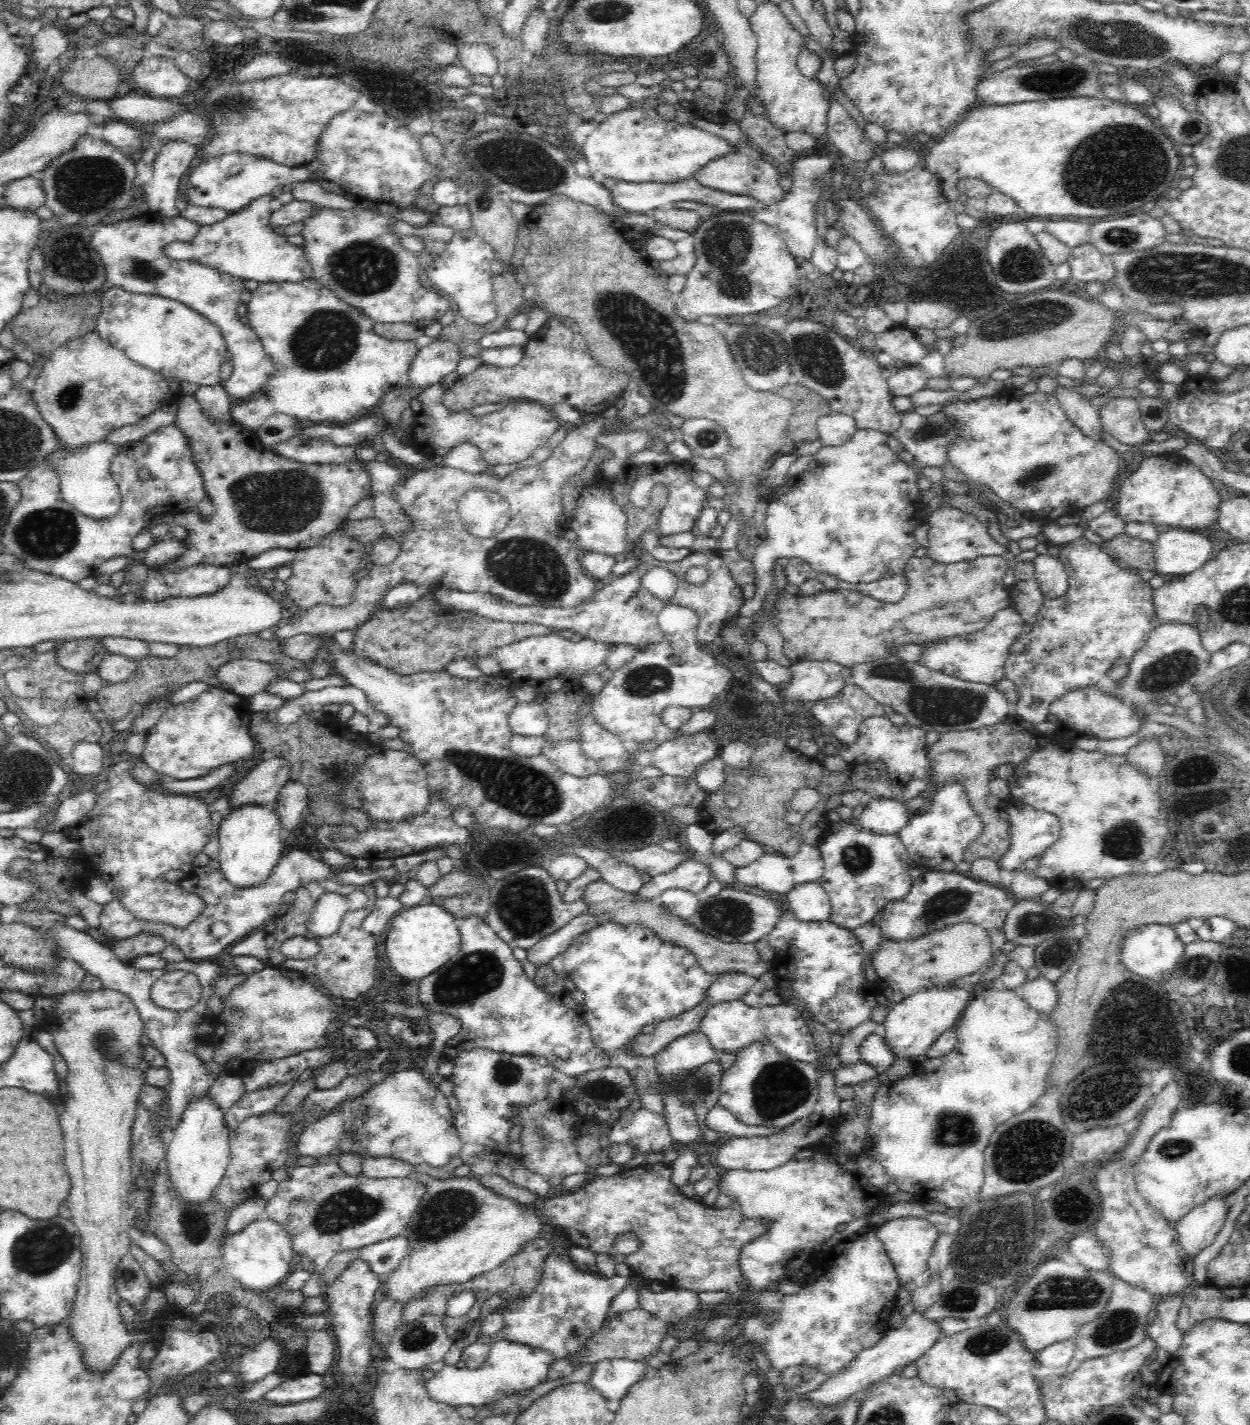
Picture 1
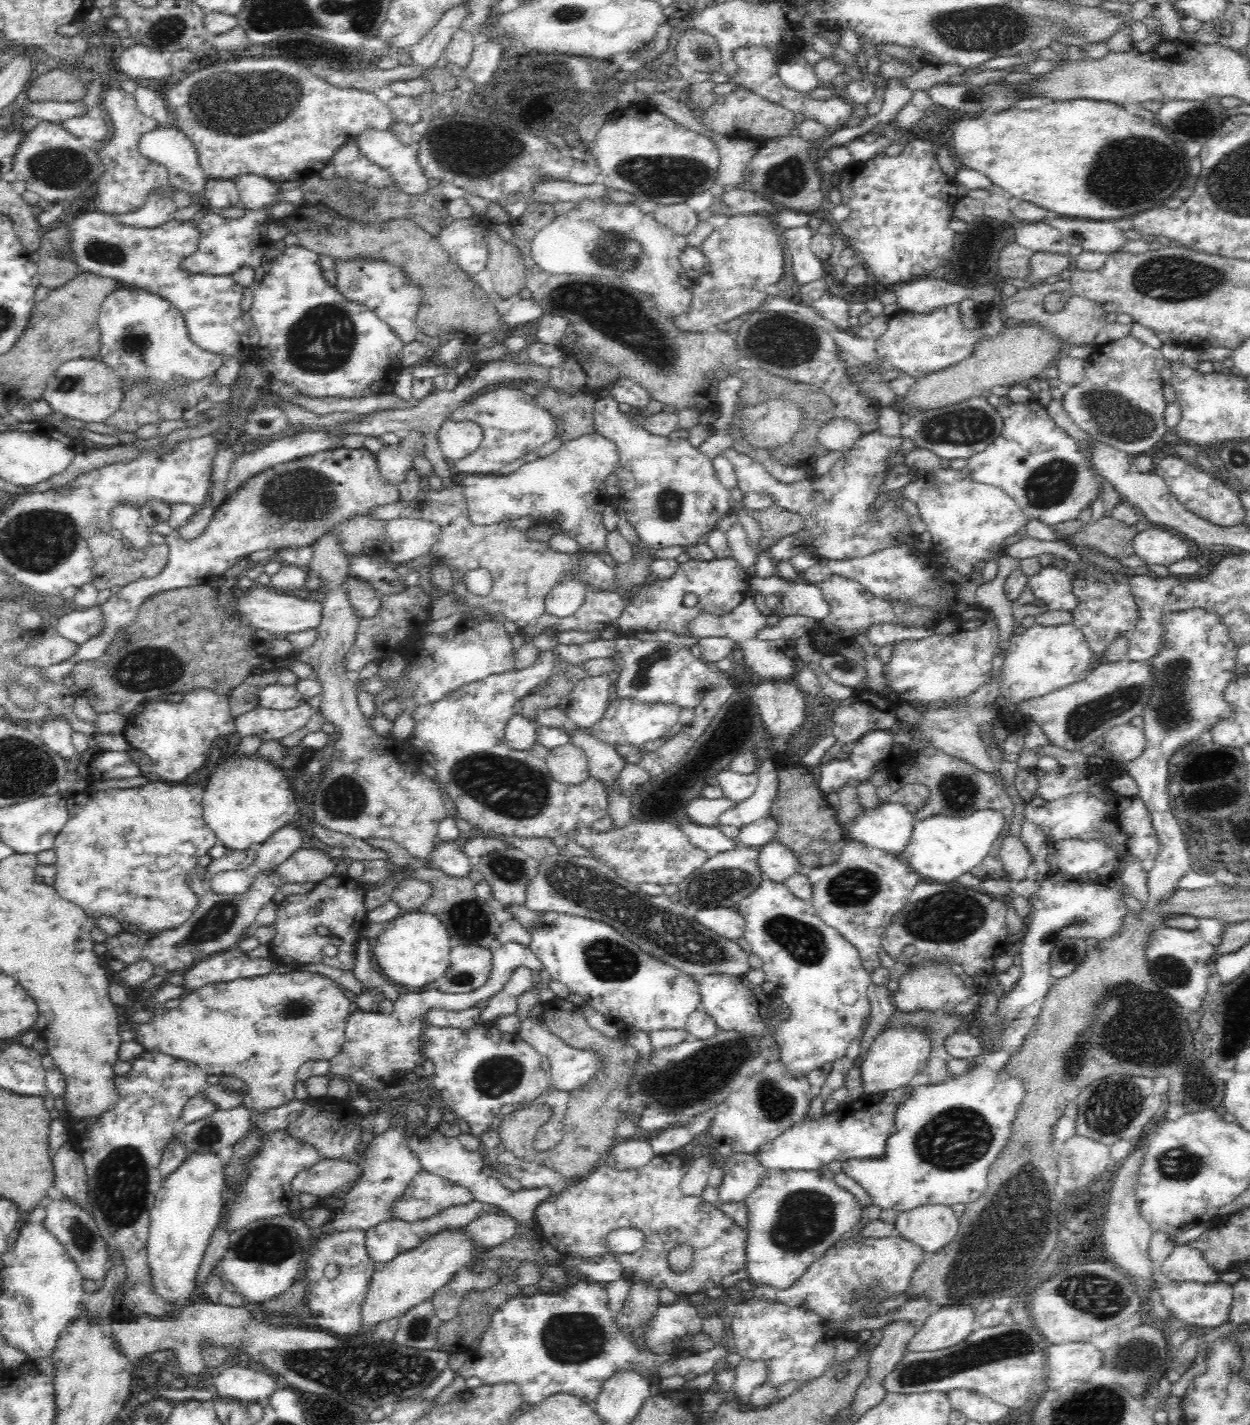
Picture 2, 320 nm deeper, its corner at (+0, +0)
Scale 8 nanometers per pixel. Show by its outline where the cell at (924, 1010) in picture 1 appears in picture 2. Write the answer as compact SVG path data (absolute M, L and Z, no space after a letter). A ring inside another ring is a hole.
M892 1027L874 1037L859 1066L864 1097L884 1096L888 1092L913 1085L914 1076L923 1072L930 1054L928 1033L920 1027Z

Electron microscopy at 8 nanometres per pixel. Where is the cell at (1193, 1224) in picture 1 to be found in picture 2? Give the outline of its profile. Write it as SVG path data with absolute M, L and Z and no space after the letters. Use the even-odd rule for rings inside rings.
M1175 1245L1172 1254L1162 1262L1158 1270L1172 1282L1197 1282L1209 1284L1218 1281L1218 1273L1208 1266L1202 1253L1186 1245Z

